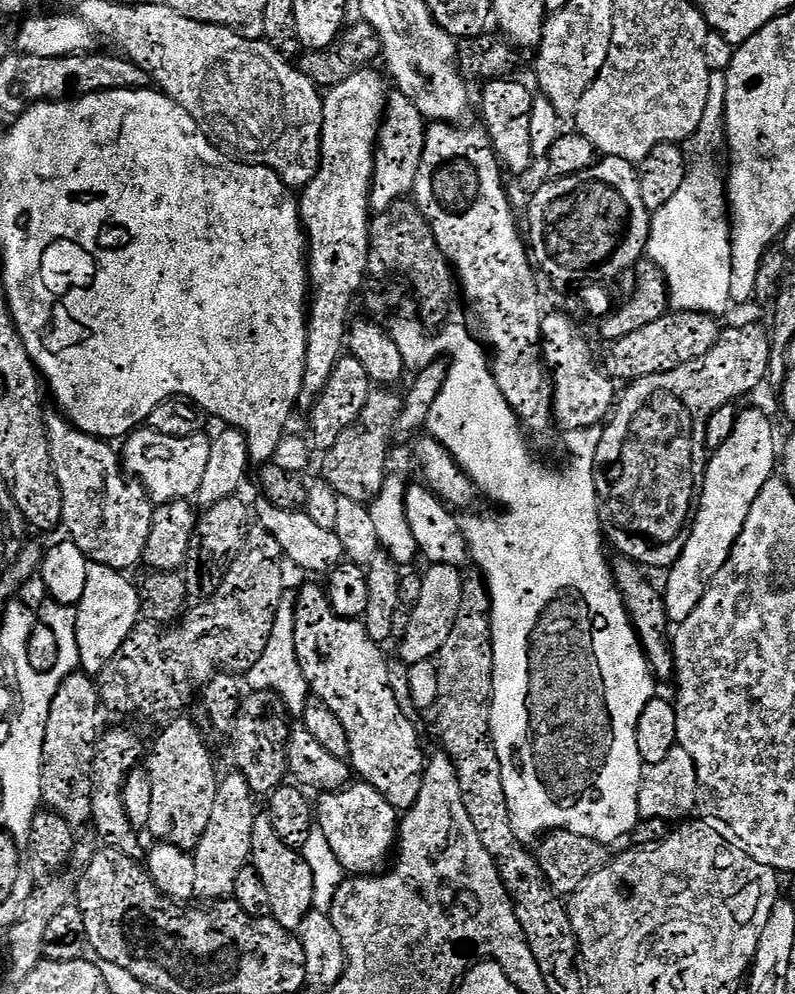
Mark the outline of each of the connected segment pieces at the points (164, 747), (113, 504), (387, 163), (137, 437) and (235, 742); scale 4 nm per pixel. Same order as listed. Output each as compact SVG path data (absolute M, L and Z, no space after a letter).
M176 720L166 725L147 749L147 762L149 820L146 832L153 836L153 841L161 844L172 844L183 850L195 849L206 828L218 787L218 775L212 769L212 758L199 732L188 720Z
M49 415L46 420L48 453L52 459L51 475L58 489L58 516L64 519L67 539L91 563L128 570L131 564L139 563L142 548L138 536L136 540L132 488L124 481L117 451L115 454L109 441L86 434L72 427L63 415L55 415Z
M395 91L387 97L384 123L376 134L378 148L375 147L373 153L372 189L369 191L369 207L375 213L388 211L393 204L399 203L411 193L416 177L415 168L419 164L423 148L421 138L425 130L425 119L405 94Z
M141 426L135 432L129 432L123 444L123 467L129 473L132 471L140 479L141 486L156 499L156 502L188 500L195 497L196 491L202 486L202 474L206 472L211 446L207 435L204 437L204 434L197 434L186 438L174 438Z
M249 691L241 699L230 729L235 771L252 787L253 793L271 794L286 780L290 717L280 696L274 692Z

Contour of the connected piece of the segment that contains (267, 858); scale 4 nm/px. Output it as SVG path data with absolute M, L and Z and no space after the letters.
M264 814L257 815L252 827L250 864L264 888L267 911L272 911L269 912L271 919L287 930L299 929L300 923L313 911L314 875L301 853L284 844Z

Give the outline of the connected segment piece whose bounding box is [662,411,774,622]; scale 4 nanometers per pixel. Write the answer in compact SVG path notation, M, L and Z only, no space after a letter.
M741 411L734 422L733 432L722 442L720 448L711 453L712 457L709 458L708 465L704 468L704 476L702 472L702 479L698 484L698 499L694 504L694 515L691 517L690 527L679 545L678 555L675 557L677 560L673 559L667 569L666 575L668 577L664 580L664 588L662 584L664 612L667 614L669 621L679 622L687 618L690 610L694 610L694 606L700 601L704 589L708 587L708 581L712 579L712 575L728 559L732 542L736 539L741 524L744 523L745 512L748 511L748 507L752 504L752 500L758 494L760 487L767 480L773 479L772 460L768 457L768 451L771 448L771 422L760 412Z

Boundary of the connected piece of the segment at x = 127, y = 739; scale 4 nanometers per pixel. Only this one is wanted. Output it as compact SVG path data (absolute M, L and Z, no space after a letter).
M118 728L99 737L95 760L89 773L91 783L91 825L94 826L101 845L114 848L126 854L134 852L138 844L137 833L131 825L125 811L122 797L122 785L126 775L129 775L146 752L146 744L136 736L135 732Z

